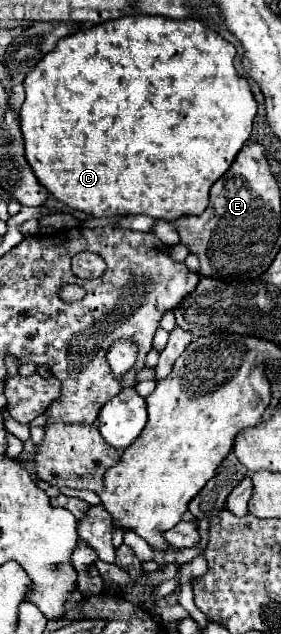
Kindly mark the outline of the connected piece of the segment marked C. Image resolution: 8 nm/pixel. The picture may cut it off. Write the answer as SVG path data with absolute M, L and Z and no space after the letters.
M125 16L121 20L109 20L109 24L97 24L97 28L85 28L73 36L61 38L55 50L45 54L23 82L25 102L19 112L21 132L27 146L27 162L31 164L41 186L45 186L55 198L59 198L69 208L91 216L111 218L147 214L157 220L175 222L181 216L201 214L209 204L209 188L223 176L223 172L231 166L241 146L251 136L251 126L257 112L257 102L247 80L239 76L233 66L235 54L237 50L233 48L233 44L223 40L201 20L193 18L173 20L165 16Z

